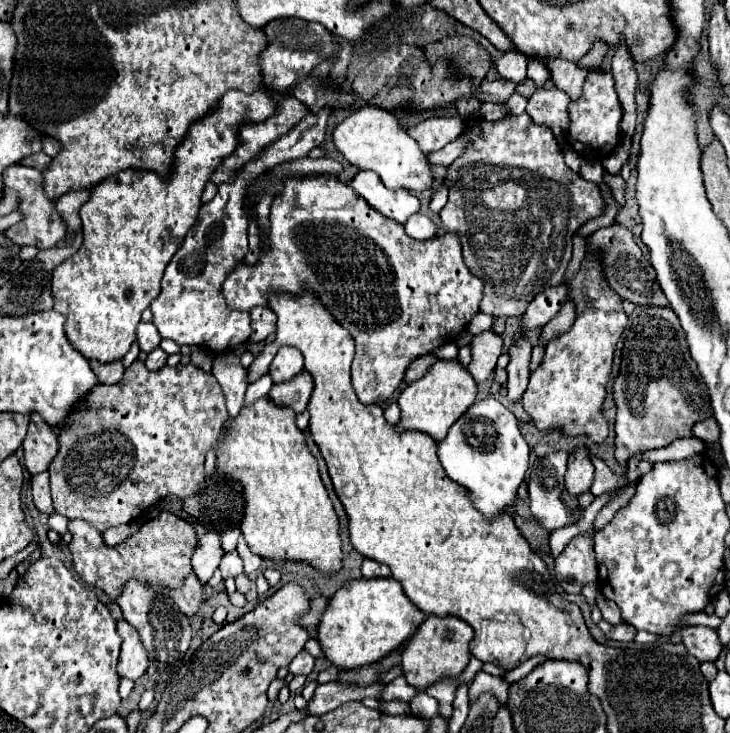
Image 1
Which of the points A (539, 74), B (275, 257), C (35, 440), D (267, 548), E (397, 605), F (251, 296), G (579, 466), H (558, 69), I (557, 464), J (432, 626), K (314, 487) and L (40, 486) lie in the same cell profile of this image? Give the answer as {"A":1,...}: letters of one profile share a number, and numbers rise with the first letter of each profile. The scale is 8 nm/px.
{"A":1,"B":2,"C":3,"D":4,"E":5,"F":2,"G":6,"H":7,"I":8,"J":9,"K":4,"L":10}

